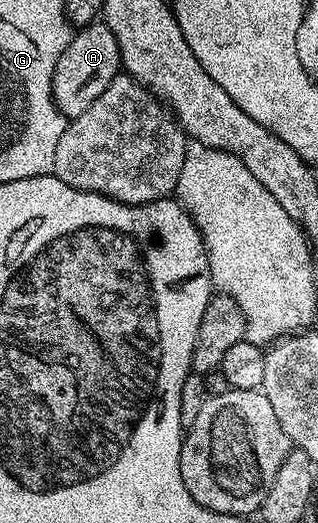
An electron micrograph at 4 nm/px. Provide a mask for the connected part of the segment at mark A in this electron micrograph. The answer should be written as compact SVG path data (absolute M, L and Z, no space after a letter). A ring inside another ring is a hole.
M96 19L90 25L82 26L72 36L71 42L65 47L61 59L57 59L57 65L51 76L51 97L55 105L64 117L70 119L81 115L113 79L120 76L119 48L117 39L102 20Z

